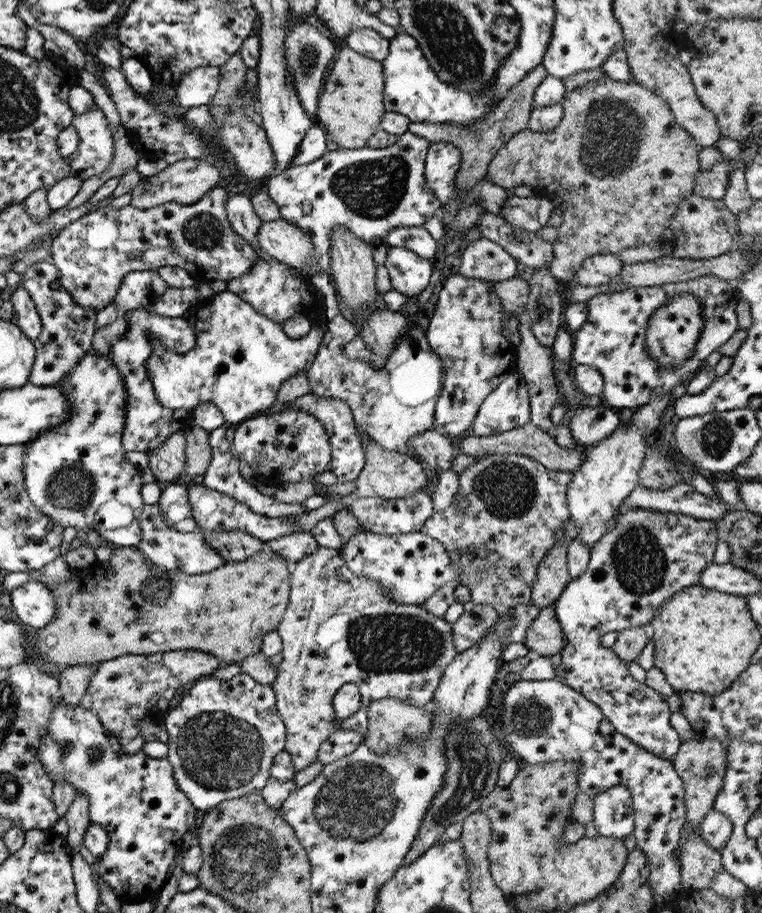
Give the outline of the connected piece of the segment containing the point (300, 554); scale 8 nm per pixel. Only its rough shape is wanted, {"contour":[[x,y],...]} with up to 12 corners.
{"contour":[[308,532],[266,542],[291,566],[320,546]]}

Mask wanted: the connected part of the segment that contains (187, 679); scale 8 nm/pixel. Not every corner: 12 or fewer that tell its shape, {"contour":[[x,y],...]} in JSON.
{"contour":[[171,650],[161,663],[185,686],[223,664],[201,650]]}

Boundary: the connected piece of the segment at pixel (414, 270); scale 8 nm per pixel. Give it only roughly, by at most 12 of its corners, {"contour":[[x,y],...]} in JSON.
{"contour":[[406,247],[384,261],[392,289],[409,298],[429,291],[432,265]]}

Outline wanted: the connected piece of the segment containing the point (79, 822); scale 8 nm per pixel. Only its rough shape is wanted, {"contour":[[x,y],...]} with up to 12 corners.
{"contour":[[76,793],[64,818],[67,844],[73,852],[83,845],[88,828],[89,800]]}

